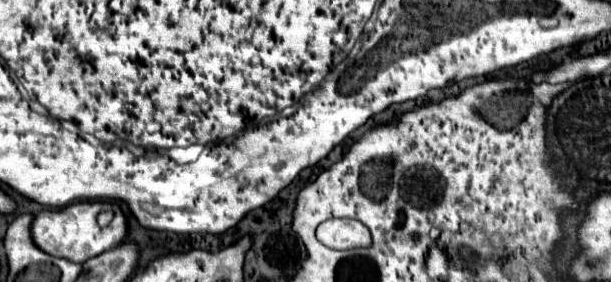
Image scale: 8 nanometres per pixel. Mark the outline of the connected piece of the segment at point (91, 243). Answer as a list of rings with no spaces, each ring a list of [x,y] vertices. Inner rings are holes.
[[[79,201],[71,203],[63,209],[43,209],[33,219],[33,241],[37,247],[45,249],[45,253],[53,257],[63,257],[75,263],[85,263],[89,257],[95,257],[103,251],[117,247],[129,235],[129,221],[121,207],[111,201]],[[101,211],[113,211],[115,217],[107,227],[97,225],[97,215]]]

